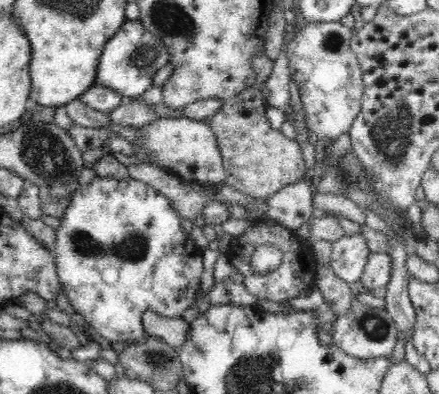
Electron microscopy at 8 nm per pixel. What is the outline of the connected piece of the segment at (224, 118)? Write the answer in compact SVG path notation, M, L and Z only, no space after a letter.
M264 53L255 56L251 65L256 74L253 86L243 90L237 98L225 101L221 111L215 112L203 122L211 125L211 131L215 133L219 151L223 156L226 184L253 198L267 199L283 186L313 178L314 175L305 168L303 148L297 140L285 138L280 130L273 129L267 121L263 82L266 82L272 73L274 61Z

